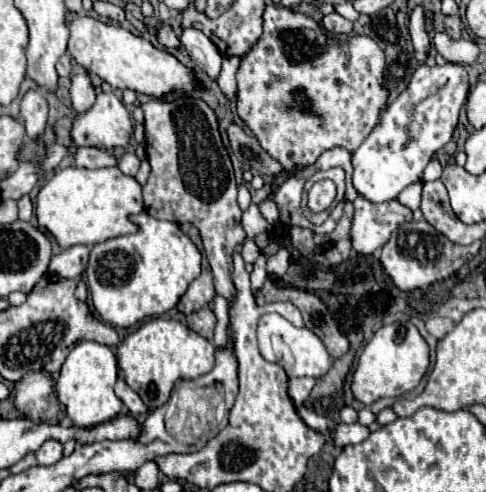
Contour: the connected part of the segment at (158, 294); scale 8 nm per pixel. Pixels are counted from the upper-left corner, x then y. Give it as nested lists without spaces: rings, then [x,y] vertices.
[[[147,213],[135,215],[133,221],[139,225],[139,231],[133,235],[121,235],[117,239],[107,239],[103,243],[97,243],[91,249],[89,265],[85,271],[95,311],[101,315],[103,321],[111,323],[113,327],[133,327],[145,317],[167,313],[177,305],[181,295],[187,291],[189,283],[195,281],[201,273],[202,254],[199,253],[197,245],[179,229],[177,223],[159,221],[149,217]]]

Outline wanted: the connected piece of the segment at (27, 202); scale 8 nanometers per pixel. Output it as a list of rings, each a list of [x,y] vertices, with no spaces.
[[[28,194],[24,195],[23,199],[17,201],[17,203],[19,203],[19,219],[29,221],[33,216],[33,203],[30,196]]]

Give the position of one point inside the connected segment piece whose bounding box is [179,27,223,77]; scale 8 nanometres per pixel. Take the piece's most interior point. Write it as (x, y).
(204, 54)

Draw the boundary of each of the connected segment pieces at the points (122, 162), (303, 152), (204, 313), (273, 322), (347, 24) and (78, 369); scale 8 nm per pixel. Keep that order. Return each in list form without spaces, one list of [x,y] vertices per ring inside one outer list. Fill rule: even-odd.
[[[127,151],[127,153],[123,153],[123,155],[119,157],[117,167],[119,167],[123,173],[127,173],[127,175],[135,175],[137,169],[139,169],[139,159],[137,159],[135,153],[129,153],[129,151]]]
[[[267,3],[267,9],[263,13],[263,35],[245,55],[243,65],[237,73],[237,113],[255,133],[261,147],[273,159],[277,159],[283,169],[293,169],[297,165],[307,167],[313,165],[321,153],[333,147],[355,151],[373,131],[387,99],[387,91],[381,85],[383,69],[385,55],[371,37],[357,35],[347,41],[339,41],[337,37],[321,31],[321,27],[311,17],[291,11],[283,5]],[[299,87],[303,87],[307,97],[313,101],[313,113],[289,109],[291,91]]]
[[[203,307],[203,309],[187,315],[187,327],[209,341],[213,341],[215,323],[217,323],[217,319],[215,319],[215,313],[211,311],[211,307]]]
[[[265,313],[259,319],[257,345],[259,345],[259,353],[263,355],[265,361],[285,365],[287,377],[321,377],[331,367],[331,359],[327,357],[327,351],[323,349],[323,343],[319,341],[319,337],[315,337],[315,333],[311,333],[305,327],[303,329],[293,327],[287,319],[283,319],[277,313]],[[289,355],[293,357],[293,361],[287,359]]]
[[[333,13],[333,15],[325,15],[323,17],[323,27],[329,31],[329,33],[335,33],[335,35],[349,35],[351,31],[353,31],[353,23],[351,21],[347,21],[347,19],[343,19],[343,17],[339,17],[337,13]]]
[[[81,341],[73,347],[67,361],[63,363],[55,387],[57,397],[65,405],[71,423],[75,427],[87,427],[111,421],[123,411],[123,403],[113,393],[115,383],[117,383],[117,359],[113,349],[95,341]]]

